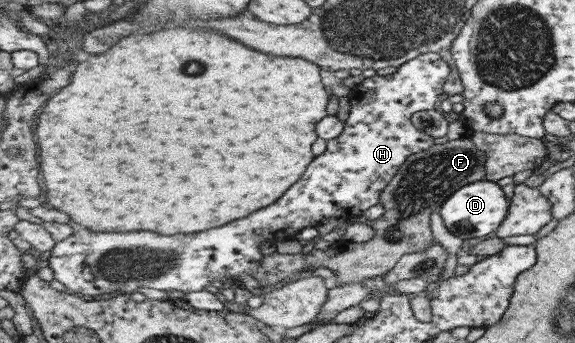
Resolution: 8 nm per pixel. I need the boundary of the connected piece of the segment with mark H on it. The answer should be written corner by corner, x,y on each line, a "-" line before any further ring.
438,52
419,55
401,65
396,73
390,76
372,76
361,84
352,87
349,93
351,114
345,121
344,131
333,140
327,142
324,153
316,156
306,175
278,199
276,205
266,207
264,211
256,211
248,219
238,219
218,229
194,233
194,235
158,235
152,231
134,231
134,233
100,233
90,229
77,228
74,235
64,241
57,242
51,250
49,267
54,270
56,280
78,295
100,295
102,293
130,294
138,292
140,287
152,288
163,292
179,291
184,294
204,291
208,285
218,286
230,278
237,288
238,276
245,273
254,277
266,257
260,247
268,241
270,244
280,243
284,239
294,238
298,231
306,227
316,227
327,217
350,219
362,215
366,209
381,203
381,195
385,187
393,181
395,175
405,165
407,159
414,154
427,155
430,147
439,141
432,135
417,128
413,124
413,115
419,111
439,109
438,97
444,93
444,83
450,75
450,65

